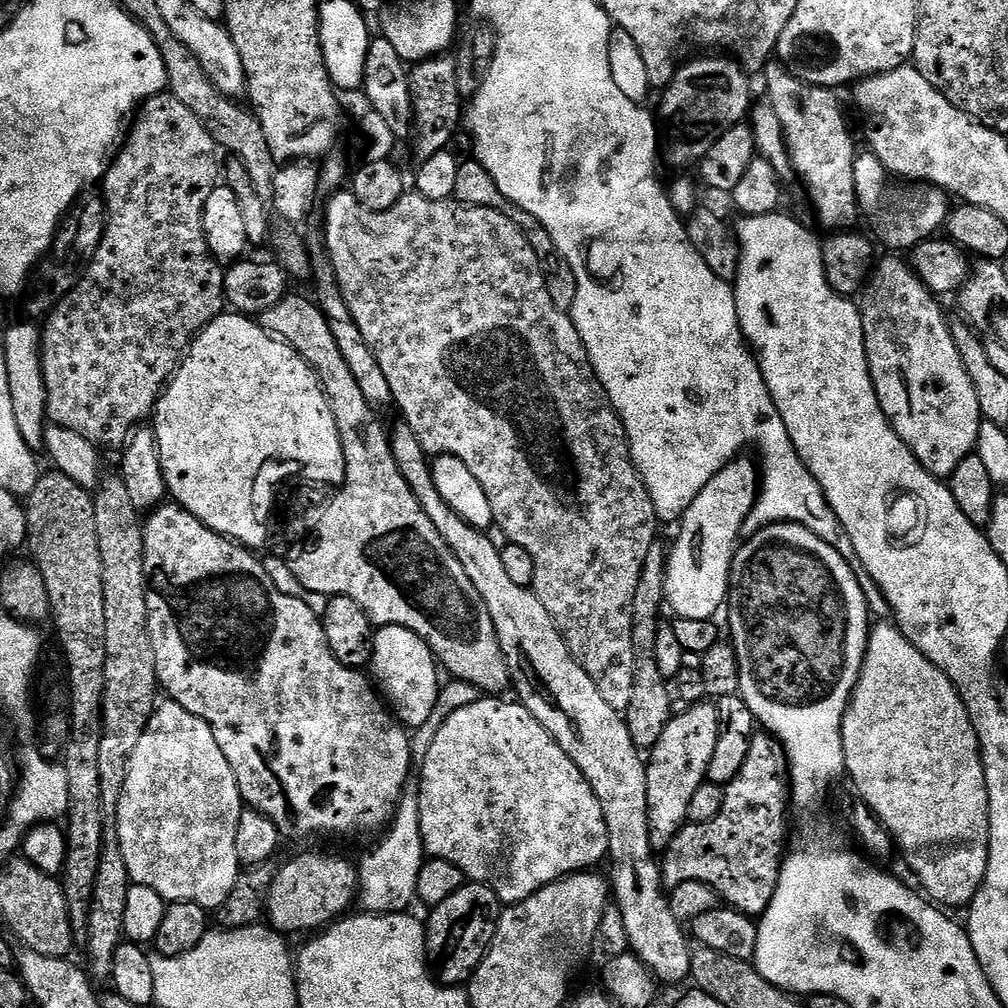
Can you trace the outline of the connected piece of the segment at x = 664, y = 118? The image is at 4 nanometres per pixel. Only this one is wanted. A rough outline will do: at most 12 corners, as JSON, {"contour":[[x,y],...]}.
{"contour":[[720,54],[663,89],[662,156],[695,169],[749,115],[747,79]]}

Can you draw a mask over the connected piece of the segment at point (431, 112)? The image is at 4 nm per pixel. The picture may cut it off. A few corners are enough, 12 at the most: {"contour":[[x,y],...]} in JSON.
{"contour":[[456,62],[409,71],[417,161],[445,151],[462,124]]}

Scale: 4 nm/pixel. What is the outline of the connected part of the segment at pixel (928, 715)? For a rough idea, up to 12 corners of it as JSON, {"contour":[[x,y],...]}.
{"contour":[[869,631],[847,779],[927,899],[967,909],[990,802],[970,714]]}

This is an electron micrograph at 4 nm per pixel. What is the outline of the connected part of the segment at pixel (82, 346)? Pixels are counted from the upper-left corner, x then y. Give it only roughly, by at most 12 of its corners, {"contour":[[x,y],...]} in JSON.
{"contour":[[144,101],[43,321],[48,420],[101,449],[225,311],[216,139]]}

